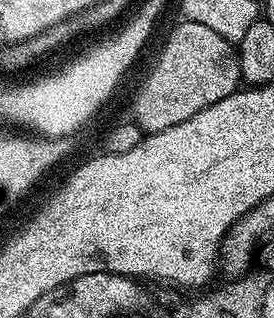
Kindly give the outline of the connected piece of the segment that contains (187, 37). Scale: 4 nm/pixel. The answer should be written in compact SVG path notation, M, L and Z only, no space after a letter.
M187 21L180 24L168 35L152 72L144 79L133 105L134 122L145 133L170 129L194 113L202 113L214 101L230 97L241 86L240 56L237 48L226 37L213 33L207 25Z

